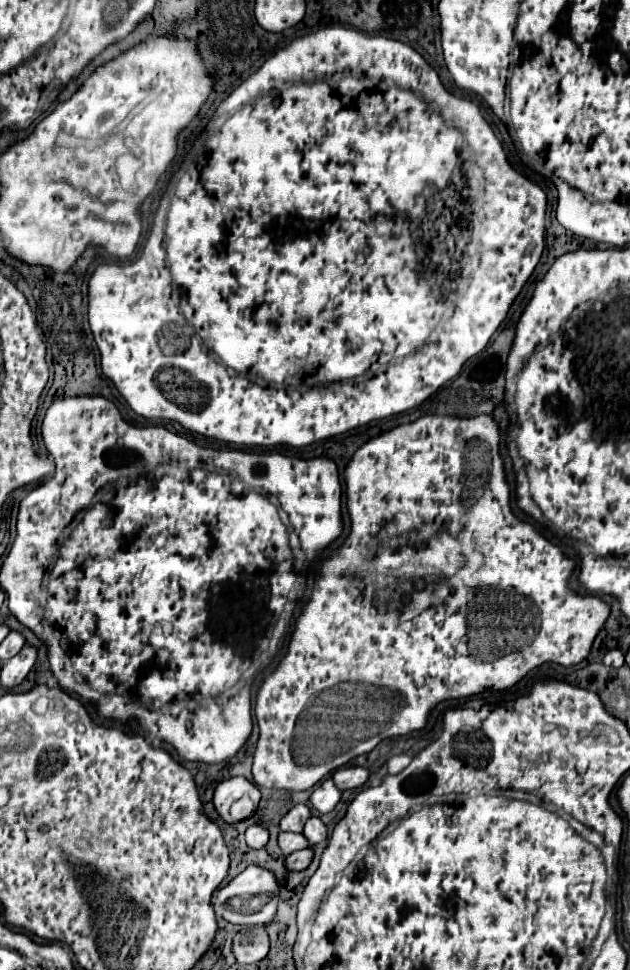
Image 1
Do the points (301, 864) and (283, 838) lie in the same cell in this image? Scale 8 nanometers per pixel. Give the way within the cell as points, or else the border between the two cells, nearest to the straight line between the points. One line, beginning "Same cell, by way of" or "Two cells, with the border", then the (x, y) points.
Two cells, with the border (285, 858), (288, 855), (295, 853), (296, 851), (301, 851), (302, 849), (309, 848)

